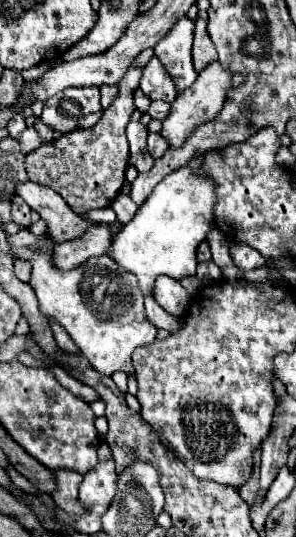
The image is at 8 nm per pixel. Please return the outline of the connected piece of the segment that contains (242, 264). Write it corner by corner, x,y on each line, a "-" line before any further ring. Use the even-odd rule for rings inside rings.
232,242
230,244
230,256
234,260
234,264
240,268
240,270
254,270
254,268
262,268
264,266
264,256
250,248
248,244
242,244
242,242

